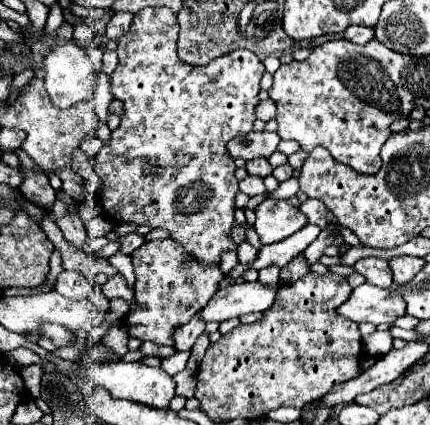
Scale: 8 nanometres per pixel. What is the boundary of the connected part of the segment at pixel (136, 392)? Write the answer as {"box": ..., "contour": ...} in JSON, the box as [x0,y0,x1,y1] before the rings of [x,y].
{"box":[92,361,176,409],"contour":[[[116,361],[116,363],[104,365],[104,367],[96,367],[92,371],[92,377],[100,385],[104,385],[114,399],[128,399],[128,401],[136,401],[136,403],[156,407],[156,409],[168,409],[168,405],[176,393],[176,383],[164,369],[148,367],[142,361],[132,361],[132,363]]]}

